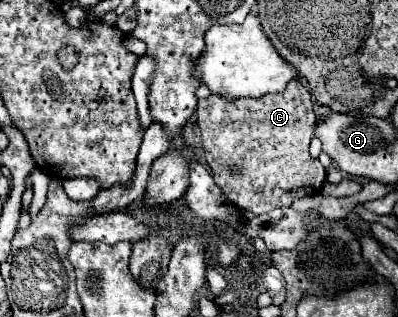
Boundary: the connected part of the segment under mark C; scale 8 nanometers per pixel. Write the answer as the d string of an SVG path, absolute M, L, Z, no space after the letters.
M291 80L285 92L265 94L261 98L239 98L233 102L211 94L197 102L195 114L201 130L201 148L205 152L205 164L211 168L215 184L239 210L271 212L275 208L291 206L295 198L317 194L321 190L325 182L325 168L319 160L313 160L309 156L309 142L317 124L317 116L313 112L311 94L299 80Z

